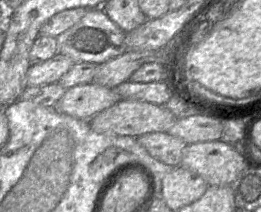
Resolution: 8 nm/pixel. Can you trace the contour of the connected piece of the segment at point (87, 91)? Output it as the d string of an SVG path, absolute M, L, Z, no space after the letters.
M91 82L66 89L54 108L74 118L89 120L119 100L120 97L112 88Z

